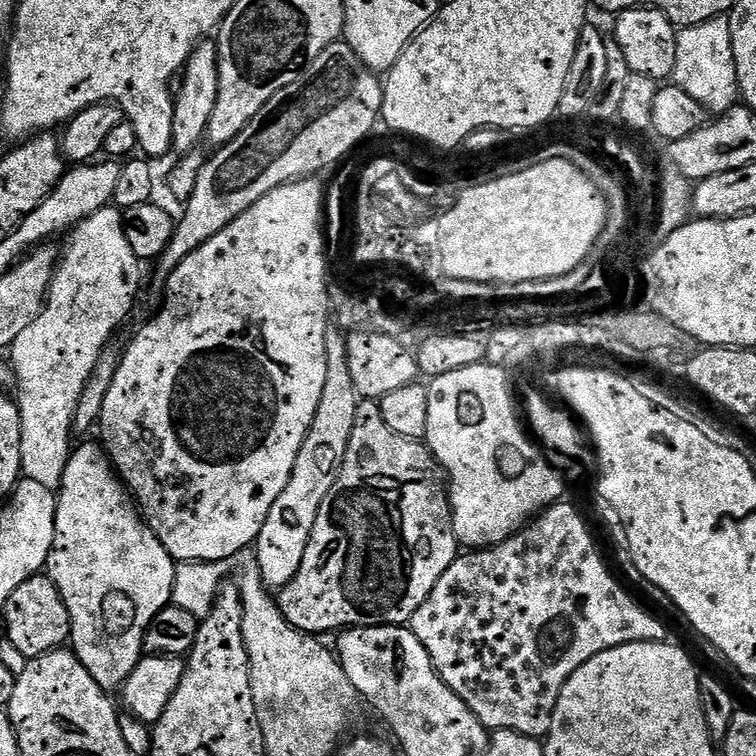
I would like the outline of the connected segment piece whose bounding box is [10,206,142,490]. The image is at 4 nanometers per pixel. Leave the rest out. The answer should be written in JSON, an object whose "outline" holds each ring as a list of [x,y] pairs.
{"outline":[[[109,206],[95,212],[89,220],[77,224],[67,237],[68,249],[62,252],[52,275],[52,285],[44,308],[14,338],[10,349],[10,363],[14,373],[14,399],[20,407],[22,446],[20,447],[20,470],[27,479],[42,486],[59,489],[66,462],[74,447],[74,414],[76,403],[98,362],[104,348],[109,347],[116,327],[127,318],[136,304],[136,291],[140,288],[142,262],[130,250],[130,242],[124,237],[124,217],[121,209]]]}

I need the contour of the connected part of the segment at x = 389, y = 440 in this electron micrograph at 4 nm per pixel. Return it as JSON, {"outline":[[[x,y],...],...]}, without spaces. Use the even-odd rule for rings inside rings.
{"outline":[[[367,398],[361,399],[356,406],[354,414],[354,430],[350,434],[350,442],[346,446],[346,458],[340,467],[338,478],[326,494],[322,506],[318,510],[318,518],[314,518],[314,530],[310,530],[310,542],[306,546],[306,554],[302,554],[302,566],[298,566],[298,574],[284,588],[279,589],[278,603],[280,613],[288,619],[300,632],[309,634],[321,634],[320,632],[339,633],[346,628],[373,628],[379,624],[398,624],[407,625],[413,614],[430,598],[430,590],[446,574],[446,570],[456,561],[458,555],[458,545],[454,526],[452,525],[452,502],[448,494],[448,485],[446,483],[446,473],[440,467],[432,451],[428,449],[427,443],[402,438],[402,434],[394,434],[390,426],[386,426],[386,421],[382,419],[382,410],[379,403]]]}

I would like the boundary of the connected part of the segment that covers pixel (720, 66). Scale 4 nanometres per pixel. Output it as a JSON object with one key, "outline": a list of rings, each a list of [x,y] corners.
{"outline":[[[727,15],[715,16],[701,24],[680,28],[676,34],[678,54],[671,79],[675,87],[686,90],[690,98],[702,102],[710,114],[723,114],[737,107],[740,83],[734,62],[734,42],[730,34],[730,19]]]}

